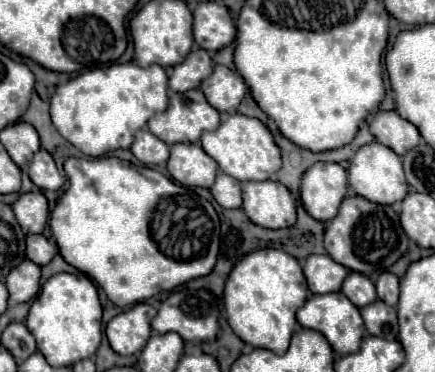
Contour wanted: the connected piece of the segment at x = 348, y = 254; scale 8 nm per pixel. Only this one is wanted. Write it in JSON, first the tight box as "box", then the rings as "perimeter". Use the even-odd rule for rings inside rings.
{"box":[325,196,409,276],"perimeter":[[[361,196],[345,198],[341,202],[339,214],[325,228],[325,248],[329,256],[337,264],[365,276],[373,272],[385,272],[385,268],[395,264],[407,252],[407,244],[409,238],[401,230],[397,212],[391,206],[373,204]]]}

